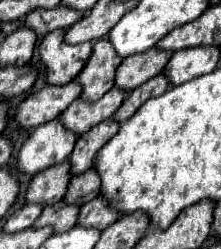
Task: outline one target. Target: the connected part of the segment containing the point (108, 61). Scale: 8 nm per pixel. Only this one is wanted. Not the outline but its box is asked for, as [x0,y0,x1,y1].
[73,39,121,103]

